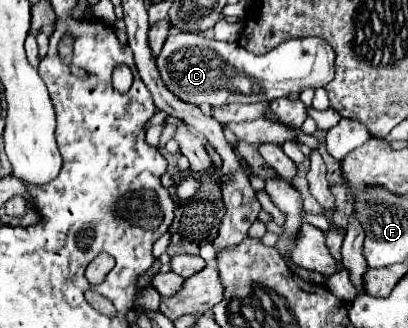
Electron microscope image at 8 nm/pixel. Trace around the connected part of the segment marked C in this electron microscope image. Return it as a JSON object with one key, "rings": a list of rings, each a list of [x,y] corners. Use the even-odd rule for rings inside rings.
{"rings":[[[172,32],[156,62],[166,86],[192,104],[222,106],[230,102],[272,102],[280,96],[300,94],[306,88],[326,86],[334,78],[336,54],[324,38],[290,38],[274,50],[256,56],[238,44],[216,42],[204,34]]]}

